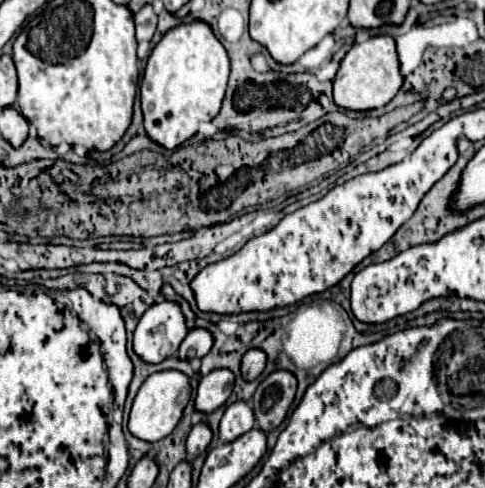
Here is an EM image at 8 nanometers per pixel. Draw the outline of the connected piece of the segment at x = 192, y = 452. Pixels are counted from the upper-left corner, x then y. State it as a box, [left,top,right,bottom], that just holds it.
[186,424,212,458]

